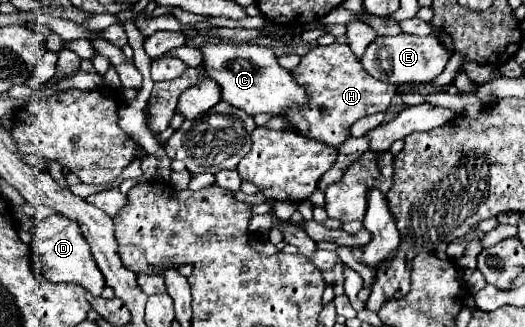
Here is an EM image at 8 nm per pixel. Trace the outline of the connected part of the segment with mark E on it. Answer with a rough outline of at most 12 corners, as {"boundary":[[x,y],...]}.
{"boundary":[[433,35],[377,37],[361,63],[393,85],[433,81],[449,53]]}

